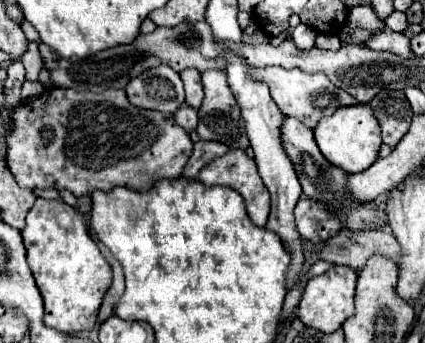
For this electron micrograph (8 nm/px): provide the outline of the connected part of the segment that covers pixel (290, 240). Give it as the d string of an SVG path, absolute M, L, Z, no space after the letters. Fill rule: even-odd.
M226 52L224 54L228 60L226 66L226 76L228 76L228 84L242 108L242 116L246 122L246 132L250 138L250 146L254 150L254 160L258 164L258 172L266 184L266 188L270 190L272 196L272 210L266 222L266 228L272 230L274 234L278 234L278 238L282 240L284 248L290 252L292 260L290 260L290 268L288 268L288 290L294 288L294 284L298 282L300 274L302 274L302 266L304 266L304 252L302 252L302 238L298 236L298 230L294 228L294 206L298 204L300 196L302 196L302 188L298 182L298 176L290 164L290 158L286 156L284 148L282 148L282 140L280 140L280 128L282 128L282 120L284 114L278 110L278 106L274 104L266 84L254 82L250 80L248 72L252 70L252 66L246 66L238 56Z

